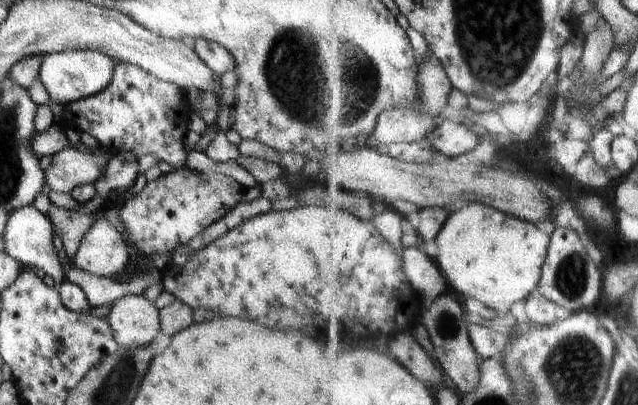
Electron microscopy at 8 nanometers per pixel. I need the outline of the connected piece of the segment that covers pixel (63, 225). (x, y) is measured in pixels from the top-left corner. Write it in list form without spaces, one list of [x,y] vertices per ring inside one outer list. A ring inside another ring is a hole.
[[[50,205],[46,219],[50,219],[54,233],[58,233],[68,259],[74,259],[79,245],[88,229],[94,223],[95,213],[82,213],[79,210],[68,211],[56,205]]]

